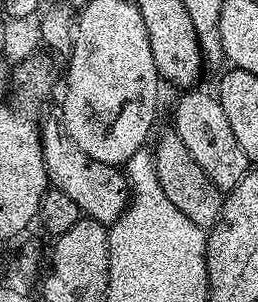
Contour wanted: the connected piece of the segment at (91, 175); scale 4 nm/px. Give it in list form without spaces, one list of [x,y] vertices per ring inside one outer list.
[[[58,116],[47,117],[44,121],[42,118],[38,131],[48,182],[54,188],[65,191],[65,195],[69,195],[69,199],[77,203],[82,216],[91,217],[102,225],[110,226],[127,208],[129,190],[126,172],[122,168],[89,159],[89,155],[85,155],[85,151],[81,151],[81,147],[73,143]]]

